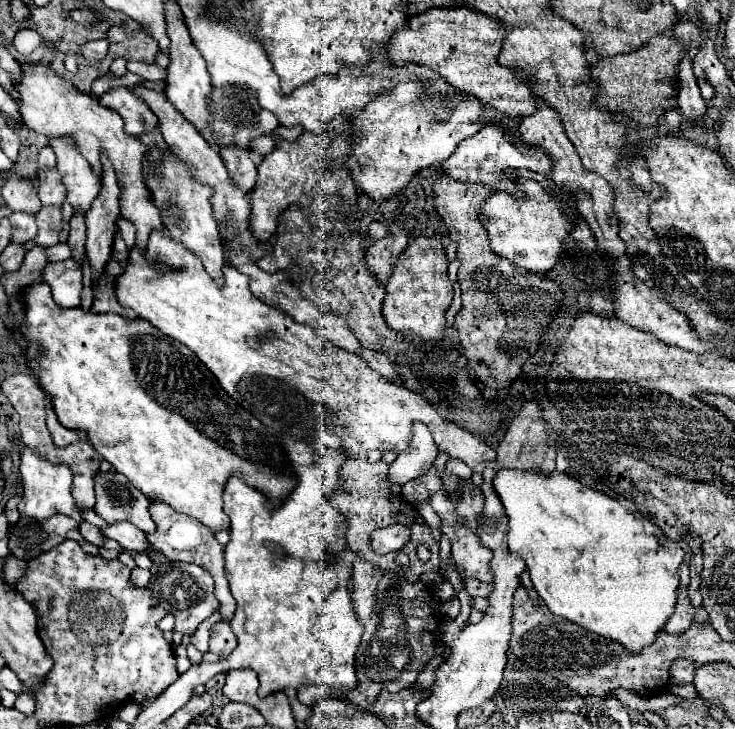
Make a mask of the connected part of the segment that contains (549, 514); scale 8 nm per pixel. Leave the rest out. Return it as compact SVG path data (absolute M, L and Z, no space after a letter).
M503 468L497 472L495 480L493 480L493 488L505 508L505 514L509 518L509 552L521 560L525 560L527 564L527 570L531 574L531 582L537 590L537 594L541 596L541 600L547 604L547 608L557 614L557 616L563 616L599 636L605 636L609 640L615 640L615 642L621 642L623 646L627 646L629 652L639 652L643 646L649 646L653 640L655 640L655 632L661 630L667 622L667 618L671 616L671 610L675 606L675 600L677 600L677 586L679 586L679 576L677 576L677 566L679 566L679 560L669 554L669 550L657 540L657 536L649 534L643 524L629 512L625 510L619 502L615 502L613 498L609 498L607 494L603 492L597 492L589 486L583 486L579 480L575 480L575 476L571 474L563 474L563 472L557 472L553 470L551 474L541 474L541 472L535 472L535 470L511 470L511 468Z

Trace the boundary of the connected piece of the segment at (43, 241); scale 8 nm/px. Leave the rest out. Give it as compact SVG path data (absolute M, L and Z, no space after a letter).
M41 206L41 210L35 216L37 216L37 226L39 226L35 242L41 244L41 246L55 246L55 244L59 244L59 234L63 230L61 208Z

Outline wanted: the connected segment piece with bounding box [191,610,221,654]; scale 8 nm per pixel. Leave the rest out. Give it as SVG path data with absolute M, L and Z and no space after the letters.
M215 610L213 614L211 614L211 618L209 620L205 620L203 624L199 624L199 628L195 630L195 634L193 634L193 644L195 644L195 648L201 652L201 654L205 654L209 648L207 648L207 642L209 642L209 632L211 632L211 626L215 624L215 622L219 622L221 620L221 612L219 610Z

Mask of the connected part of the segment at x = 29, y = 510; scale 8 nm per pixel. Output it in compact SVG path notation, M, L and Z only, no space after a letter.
M25 448L21 454L21 478L25 488L25 498L19 502L19 512L23 518L45 520L53 514L65 514L80 524L83 519L75 507L75 500L71 496L71 480L73 472L67 464L53 464L45 460L35 448Z

